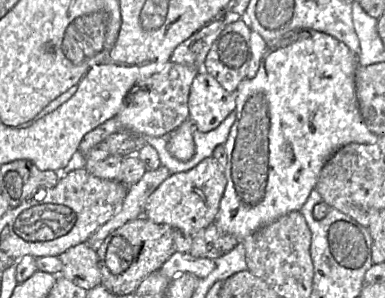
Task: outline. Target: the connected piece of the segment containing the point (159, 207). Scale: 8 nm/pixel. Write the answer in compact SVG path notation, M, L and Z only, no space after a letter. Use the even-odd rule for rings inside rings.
M213 156L206 157L190 170L170 174L147 198L143 216L155 223L180 228L194 235L215 221L225 186L225 168L223 170Z

